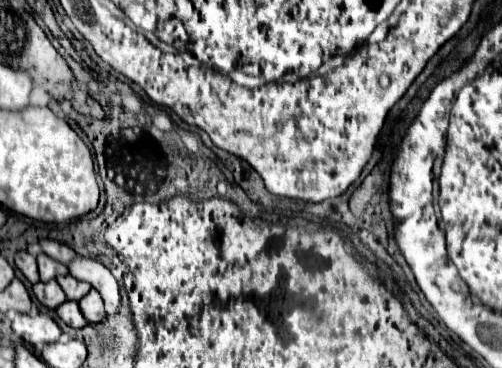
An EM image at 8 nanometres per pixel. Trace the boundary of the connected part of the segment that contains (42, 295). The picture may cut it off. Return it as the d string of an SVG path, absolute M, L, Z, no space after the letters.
M54 279L48 281L48 283L36 283L32 287L32 291L34 291L36 299L50 309L56 309L58 305L62 305L66 301L66 295L64 295L62 287Z

